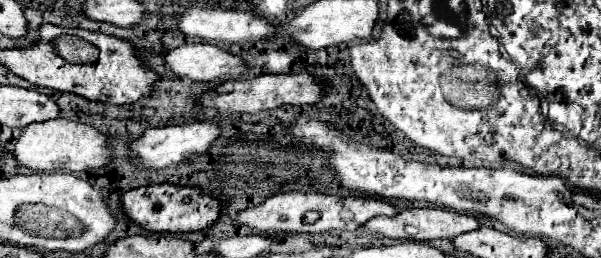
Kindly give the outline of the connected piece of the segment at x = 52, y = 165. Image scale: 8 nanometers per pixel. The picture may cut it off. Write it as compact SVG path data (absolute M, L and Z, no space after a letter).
M66 118L48 120L48 122L40 122L40 124L30 124L28 128L22 130L20 140L16 142L16 160L18 160L18 164L22 164L30 170L40 170L40 172L96 170L96 168L104 168L110 164L112 152L110 152L106 140L108 138L102 132L98 132L94 126L88 126L82 122L72 122Z

